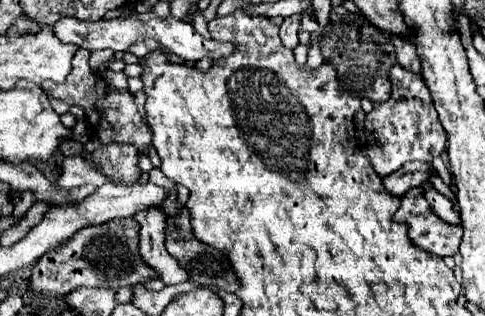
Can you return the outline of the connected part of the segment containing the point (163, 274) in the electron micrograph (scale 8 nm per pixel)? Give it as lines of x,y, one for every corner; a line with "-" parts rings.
149,208
133,216
139,226
139,252
143,262
155,270
157,278
165,284
187,282
187,272
165,252
165,214
159,208

